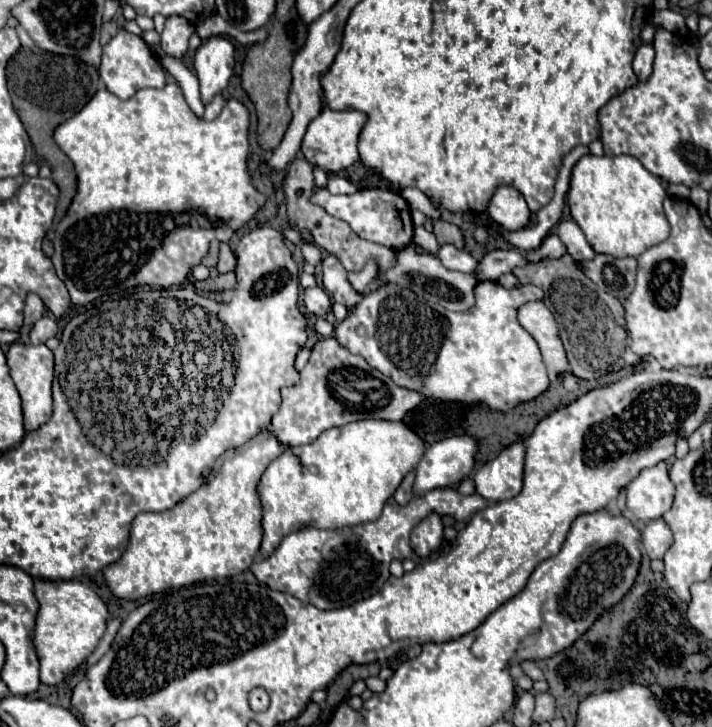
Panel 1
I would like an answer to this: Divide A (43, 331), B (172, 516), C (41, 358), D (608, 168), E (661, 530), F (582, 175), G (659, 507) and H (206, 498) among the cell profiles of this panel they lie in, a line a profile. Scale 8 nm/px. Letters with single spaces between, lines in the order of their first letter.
A
B H
C
D F
E
G

